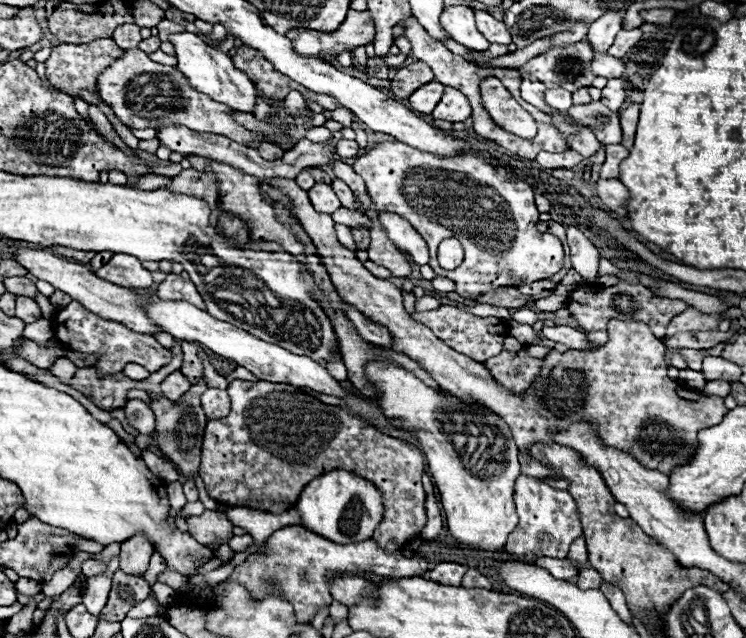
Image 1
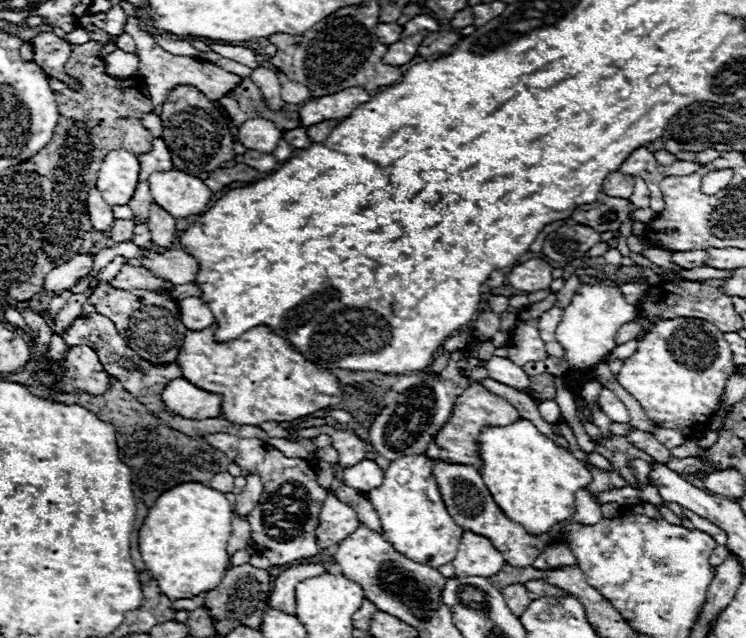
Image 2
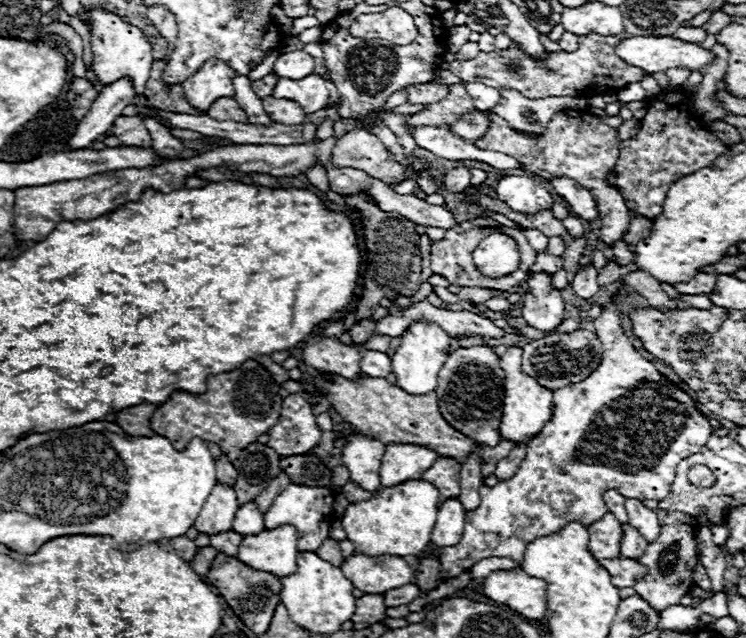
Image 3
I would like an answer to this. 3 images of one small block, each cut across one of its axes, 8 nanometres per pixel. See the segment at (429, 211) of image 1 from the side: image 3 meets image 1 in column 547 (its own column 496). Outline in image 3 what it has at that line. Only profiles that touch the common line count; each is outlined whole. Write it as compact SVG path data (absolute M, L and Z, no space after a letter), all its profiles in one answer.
M490 234L474 250L474 264L484 276L508 276L520 266L518 244L508 234Z

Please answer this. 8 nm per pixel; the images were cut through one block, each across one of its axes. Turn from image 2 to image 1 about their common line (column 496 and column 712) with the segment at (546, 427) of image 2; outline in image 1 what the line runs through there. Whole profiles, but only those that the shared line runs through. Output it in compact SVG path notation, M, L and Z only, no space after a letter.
M714 380L714 382L706 382L706 386L704 386L704 390L702 390L704 394L714 394L714 396L720 396L720 398L724 398L724 396L728 396L730 394L730 382L726 382L726 380Z

